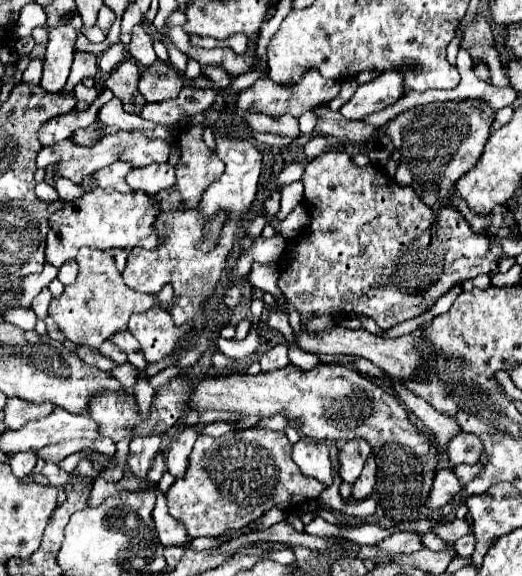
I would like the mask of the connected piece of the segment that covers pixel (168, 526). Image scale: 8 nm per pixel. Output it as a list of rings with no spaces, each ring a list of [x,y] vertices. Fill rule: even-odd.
[[[156,489],[156,507],[154,507],[154,523],[156,523],[156,531],[158,537],[162,541],[162,545],[190,545],[192,539],[190,535],[186,535],[186,527],[182,527],[182,523],[178,519],[174,519],[168,509],[166,509],[166,497],[160,493],[160,489]]]

